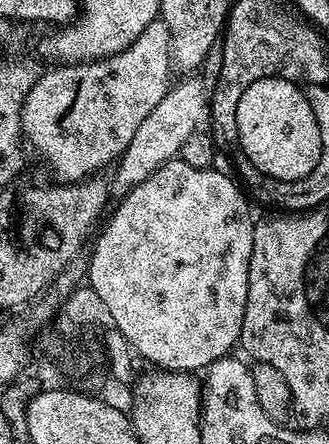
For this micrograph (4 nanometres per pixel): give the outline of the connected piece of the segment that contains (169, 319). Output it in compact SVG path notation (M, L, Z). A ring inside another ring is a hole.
M181 159L169 161L161 166L141 186L137 186L132 192L118 201L115 213L106 217L107 225L98 229L94 237L95 249L91 252L91 261L87 264L87 276L91 279L90 291L97 293L98 297L105 302L113 316L116 326L121 333L129 340L139 355L143 356L148 365L165 372L189 372L192 374L202 373L211 367L214 360L228 355L231 347L239 344L241 334L241 322L245 318L245 302L249 294L249 258L253 254L253 230L256 221L251 220L251 208L244 189L238 183L234 184L223 172L218 172L218 167L198 168L189 166Z

